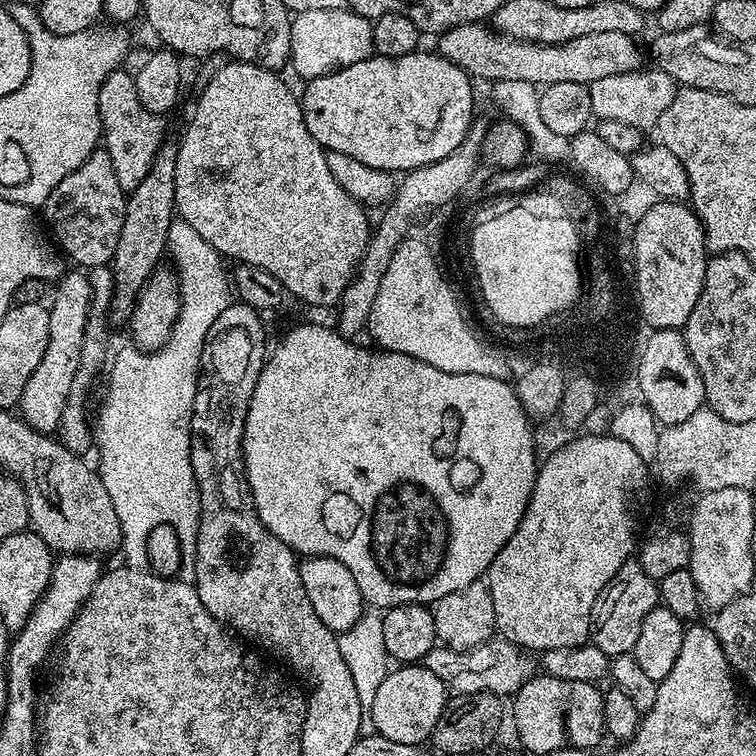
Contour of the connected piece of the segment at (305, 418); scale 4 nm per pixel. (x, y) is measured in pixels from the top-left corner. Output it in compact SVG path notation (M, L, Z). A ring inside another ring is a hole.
M300 324L297 328L292 328L280 340L280 345L271 349L270 355L264 362L264 369L254 386L254 394L250 398L250 406L246 414L246 426L244 427L244 469L248 475L248 488L252 491L252 507L256 509L258 518L268 529L286 546L290 546L292 551L301 557L329 556L346 566L350 574L354 574L354 582L358 582L358 590L364 595L365 601L369 605L377 604L377 609L387 610L394 606L403 604L422 604L425 606L435 605L436 601L446 598L446 594L454 594L454 590L462 590L462 586L470 586L475 580L481 579L487 573L488 568L494 562L498 550L510 542L514 530L518 530L518 522L526 514L526 506L530 502L530 494L534 490L536 473L538 471L538 456L536 460L536 440L532 437L533 421L524 413L524 408L520 405L520 400L516 396L516 389L511 383L500 380L499 375L483 376L482 374L446 374L418 358L410 358L406 354L397 352L386 352L375 350L371 352L368 348L359 348L352 344L351 339L345 338L335 327L327 328L324 324Z

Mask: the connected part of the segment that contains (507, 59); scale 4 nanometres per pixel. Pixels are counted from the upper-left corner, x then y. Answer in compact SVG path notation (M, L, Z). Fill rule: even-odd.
M480 22L459 24L438 36L439 55L456 64L477 81L518 79L537 86L564 82L591 86L598 82L598 78L635 72L641 67L637 37L627 36L618 30L602 30L602 34L582 34L582 38L574 38L565 44L532 44L528 40L513 40L510 36L497 34L491 27L484 27L488 26Z

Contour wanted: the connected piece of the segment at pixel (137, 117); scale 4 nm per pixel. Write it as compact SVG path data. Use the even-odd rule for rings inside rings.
M117 70L111 72L102 82L102 90L98 94L100 107L100 131L102 133L103 151L110 154L110 166L114 166L114 174L118 178L118 186L127 194L133 192L150 174L150 166L164 145L164 120L156 116L142 102L138 102L136 77L131 71Z

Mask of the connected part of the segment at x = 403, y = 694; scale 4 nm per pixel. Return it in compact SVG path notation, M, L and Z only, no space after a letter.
M400 666L389 671L388 677L378 686L370 709L370 724L379 735L390 738L390 742L423 745L431 737L434 726L446 703L444 683L423 666Z

